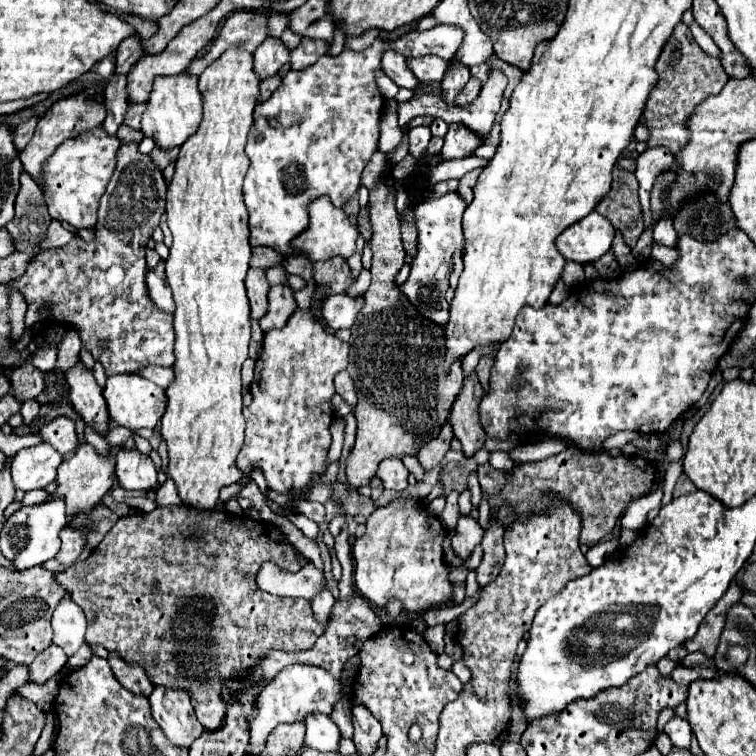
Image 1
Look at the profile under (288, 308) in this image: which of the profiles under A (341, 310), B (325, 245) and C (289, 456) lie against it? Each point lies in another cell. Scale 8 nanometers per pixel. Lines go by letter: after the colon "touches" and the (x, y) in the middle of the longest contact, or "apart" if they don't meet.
A: apart
B: apart
C: touches (284, 325)

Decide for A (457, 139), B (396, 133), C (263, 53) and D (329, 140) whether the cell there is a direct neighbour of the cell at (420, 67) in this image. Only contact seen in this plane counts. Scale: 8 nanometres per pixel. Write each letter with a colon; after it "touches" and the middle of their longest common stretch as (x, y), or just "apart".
A: apart
B: apart
C: apart
D: touches (428, 54)

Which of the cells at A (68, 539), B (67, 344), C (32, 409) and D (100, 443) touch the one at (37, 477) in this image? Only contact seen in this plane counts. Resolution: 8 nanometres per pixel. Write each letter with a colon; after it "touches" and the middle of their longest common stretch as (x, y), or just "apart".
A: apart
B: apart
C: apart
D: apart

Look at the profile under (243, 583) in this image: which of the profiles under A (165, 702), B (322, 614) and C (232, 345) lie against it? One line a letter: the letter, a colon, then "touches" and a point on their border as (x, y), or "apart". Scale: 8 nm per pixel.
A: touches (189, 701)
B: touches (314, 617)
C: touches (198, 510)

